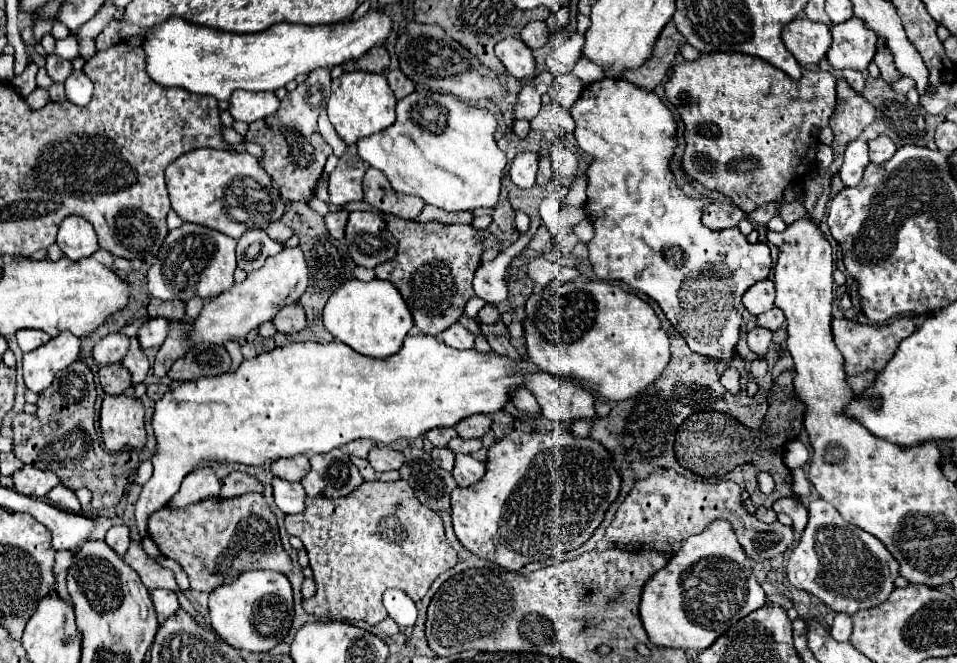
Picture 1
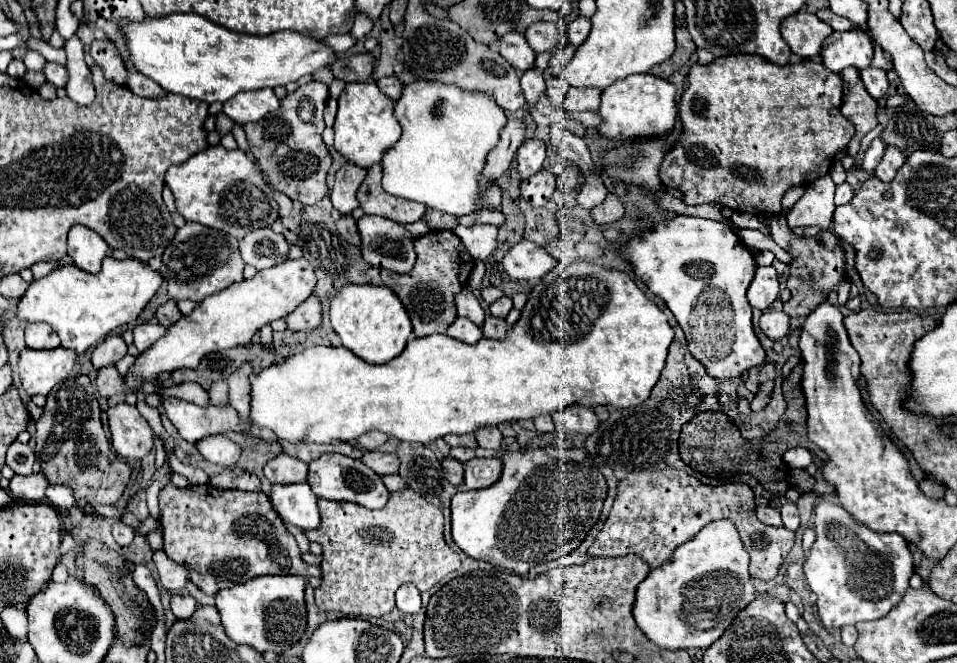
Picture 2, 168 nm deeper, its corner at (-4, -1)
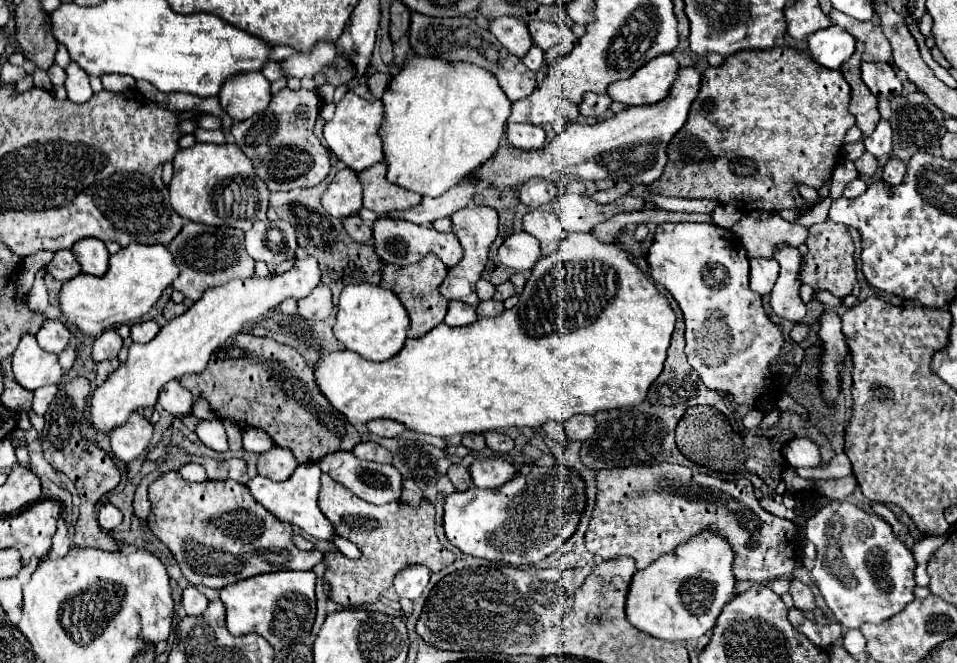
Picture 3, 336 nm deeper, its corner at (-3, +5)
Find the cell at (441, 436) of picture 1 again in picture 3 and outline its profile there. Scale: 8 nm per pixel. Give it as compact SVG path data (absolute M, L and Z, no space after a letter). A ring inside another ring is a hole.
M466 433L466 435L462 437L462 445L468 447L468 449L472 449L472 451L480 451L480 449L486 447L484 437L482 437L480 433Z

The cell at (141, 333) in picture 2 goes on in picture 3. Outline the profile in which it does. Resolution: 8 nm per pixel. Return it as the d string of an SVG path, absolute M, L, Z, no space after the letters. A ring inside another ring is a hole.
M144 321L144 323L138 323L138 325L132 325L132 339L136 341L136 343L148 343L148 341L152 341L156 335L158 335L158 331L160 331L160 327L158 327L158 323L156 321Z

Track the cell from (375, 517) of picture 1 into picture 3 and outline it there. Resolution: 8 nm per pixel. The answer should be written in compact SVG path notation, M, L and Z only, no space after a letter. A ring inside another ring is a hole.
M322 475L318 505L332 523L334 531L340 537L352 541L362 553L358 559L348 559L340 551L324 553L326 573L322 581L328 585L328 599L340 603L342 607L376 603L378 597L384 595L388 587L392 587L394 577L408 565L424 565L432 573L438 573L456 559L456 555L442 547L436 537L436 509L428 499L424 499L420 505L410 505L404 501L372 505L352 495L342 485L336 485L332 477Z

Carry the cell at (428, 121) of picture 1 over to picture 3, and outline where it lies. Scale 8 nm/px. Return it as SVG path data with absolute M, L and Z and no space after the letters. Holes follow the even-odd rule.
M430 57L410 59L392 79L382 101L386 121L380 135L384 141L384 161L388 165L386 179L392 185L428 197L444 195L454 185L466 181L490 157L494 157L512 105L508 97L504 97L500 85L496 85L496 77L492 77L486 69L476 65L448 65Z

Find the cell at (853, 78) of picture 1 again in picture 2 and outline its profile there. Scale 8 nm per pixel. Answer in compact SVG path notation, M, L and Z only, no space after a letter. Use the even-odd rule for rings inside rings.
M865 67L861 69L861 79L865 83L865 89L873 99L881 99L887 95L889 89L889 79L885 69L875 69L875 67Z

